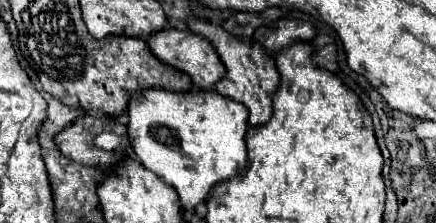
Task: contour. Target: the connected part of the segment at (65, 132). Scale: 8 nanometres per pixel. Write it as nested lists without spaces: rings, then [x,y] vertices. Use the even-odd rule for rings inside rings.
[[[79,116],[75,118],[67,128],[63,128],[57,136],[55,136],[55,144],[57,148],[71,160],[87,164],[87,166],[113,166],[115,162],[121,160],[121,156],[127,152],[129,146],[129,138],[127,138],[127,130],[123,126],[119,126],[113,118],[109,116]],[[101,132],[115,132],[119,136],[119,146],[117,150],[103,150],[99,148],[93,140],[95,136],[99,136]]]

